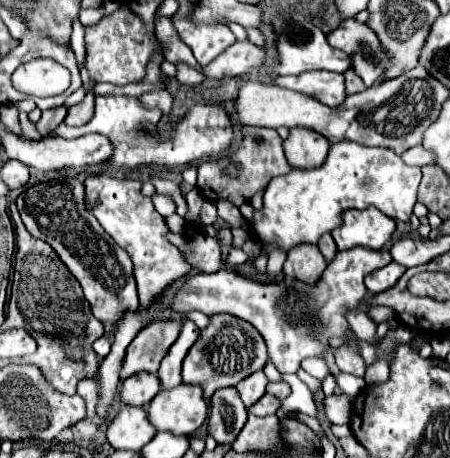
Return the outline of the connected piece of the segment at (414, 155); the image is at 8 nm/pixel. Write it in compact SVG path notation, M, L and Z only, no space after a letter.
M414 146L402 154L402 160L412 166L424 166L424 164L434 164L434 154L424 146Z

